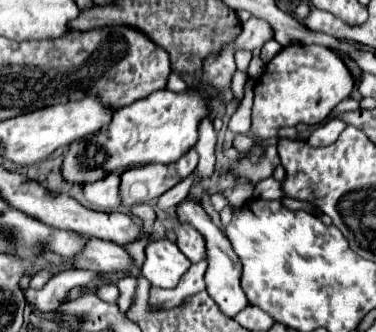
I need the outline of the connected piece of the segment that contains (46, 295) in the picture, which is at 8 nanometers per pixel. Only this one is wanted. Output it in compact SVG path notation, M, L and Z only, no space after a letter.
M69 270L69 272L57 274L55 278L51 278L51 282L43 290L27 288L25 298L37 310L49 312L65 302L71 288L85 286L87 282L93 282L95 276L97 276L97 272L91 272L91 270Z

